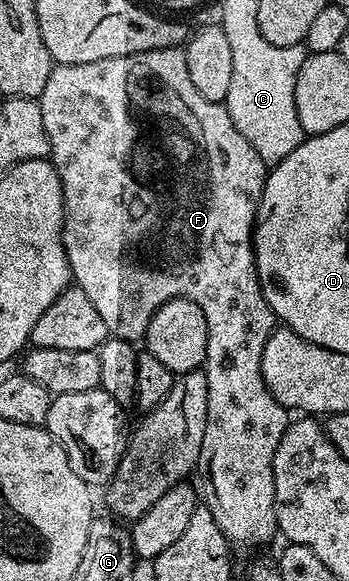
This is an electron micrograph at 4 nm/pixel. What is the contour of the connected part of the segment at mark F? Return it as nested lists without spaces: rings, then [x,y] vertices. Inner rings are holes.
[[[181,47],[148,50],[140,54],[113,56],[100,62],[84,62],[83,64],[54,64],[48,74],[48,82],[41,96],[37,99],[40,114],[44,114],[44,130],[48,130],[50,143],[49,161],[58,171],[64,194],[64,222],[62,223],[62,241],[68,258],[70,275],[73,283],[84,294],[88,294],[88,302],[96,306],[100,319],[103,320],[107,333],[119,340],[138,342],[145,337],[148,322],[152,322],[154,312],[160,310],[164,302],[182,296],[186,300],[196,302],[200,310],[204,310],[204,322],[208,326],[208,346],[204,371],[208,378],[208,418],[204,422],[204,442],[198,455],[197,475],[202,475],[201,503],[216,518],[216,526],[225,534],[226,540],[235,549],[258,548],[269,542],[278,532],[276,510],[274,509],[274,451],[280,446],[280,438],[286,433],[288,409],[268,390],[264,382],[264,374],[260,370],[260,362],[264,354],[264,342],[268,342],[270,333],[276,327],[276,317],[268,306],[258,281],[258,271],[254,265],[252,233],[254,219],[258,213],[258,203],[266,185],[268,166],[248,146],[248,138],[236,130],[232,118],[228,114],[225,103],[208,102],[200,90],[196,90],[192,77],[188,74],[186,53]]]

